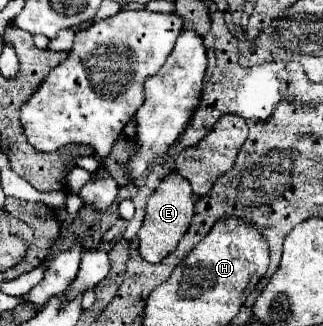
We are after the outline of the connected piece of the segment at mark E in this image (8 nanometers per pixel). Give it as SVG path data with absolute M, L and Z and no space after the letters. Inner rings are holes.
M178 172L168 174L160 182L160 186L154 190L154 194L148 198L146 218L138 232L140 256L150 264L156 264L162 258L166 258L178 246L180 238L186 234L186 230L192 222L192 216L194 216L194 194L192 194L190 182L184 180Z

